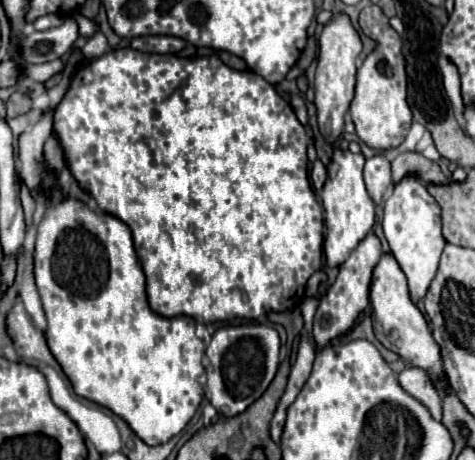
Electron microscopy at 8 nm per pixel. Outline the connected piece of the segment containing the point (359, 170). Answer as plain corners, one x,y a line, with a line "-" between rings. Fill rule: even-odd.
339,147
333,149
331,163
327,165
327,181
321,193
321,203
325,211
325,255
327,265
337,267
347,259
347,255
359,245
359,241
371,231
373,219
375,219
375,205
371,197
367,195
365,183
363,183
363,165
365,157
363,153
351,153
341,151

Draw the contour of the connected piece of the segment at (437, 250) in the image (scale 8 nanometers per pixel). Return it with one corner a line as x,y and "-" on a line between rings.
409,173
393,185
391,197
385,201
383,209
383,231
389,241
391,253
407,277
413,301
419,301
425,297
427,287
435,277
435,267
439,267
439,255
445,247
445,239
441,235
441,207
431,197
425,183
421,183
417,175

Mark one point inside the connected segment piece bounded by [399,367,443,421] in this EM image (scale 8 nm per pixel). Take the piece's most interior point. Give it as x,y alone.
414,380

